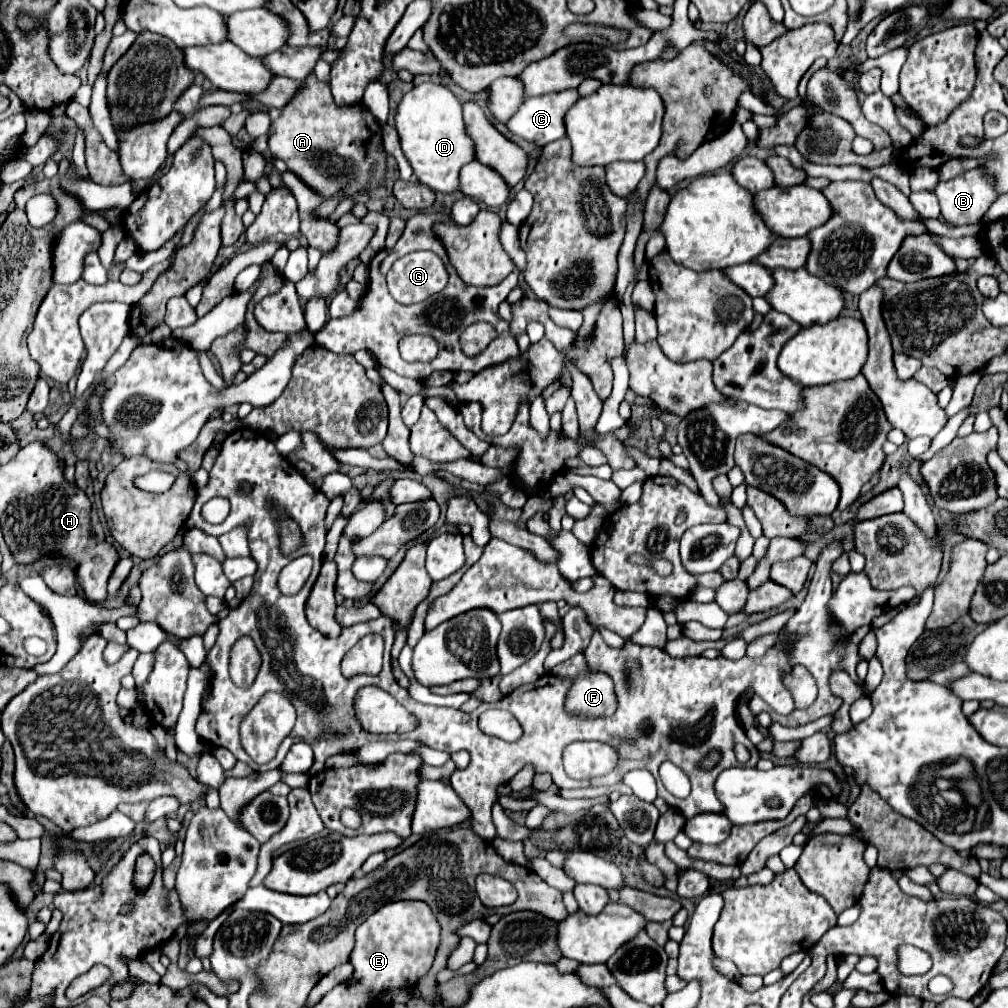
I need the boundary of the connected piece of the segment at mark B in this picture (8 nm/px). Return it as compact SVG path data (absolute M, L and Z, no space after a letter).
M980 166L946 182L940 180L934 192L940 200L942 216L954 226L974 224L998 198L996 180L986 176Z

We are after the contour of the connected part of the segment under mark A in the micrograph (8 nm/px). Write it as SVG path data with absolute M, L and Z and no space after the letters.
M310 74L304 82L304 90L292 98L284 110L272 110L270 128L270 152L286 162L290 172L304 178L304 182L316 186L326 198L344 188L348 196L364 192L364 184L370 174L370 166L376 162L376 172L370 176L370 188L384 176L386 154L382 150L382 130L366 106L336 106L332 102L330 86L318 82Z

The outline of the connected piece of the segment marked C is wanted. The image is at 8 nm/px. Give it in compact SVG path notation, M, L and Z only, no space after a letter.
M576 88L526 98L506 126L518 136L536 142L538 146L546 146L548 142L566 136L564 116L578 102L578 98L580 94Z

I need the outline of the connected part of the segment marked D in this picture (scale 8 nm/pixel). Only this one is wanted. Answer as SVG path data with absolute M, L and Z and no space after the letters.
M422 82L404 94L396 114L396 130L402 152L422 184L442 194L454 194L460 190L460 166L476 160L476 148L472 136L466 132L462 106L446 86Z

